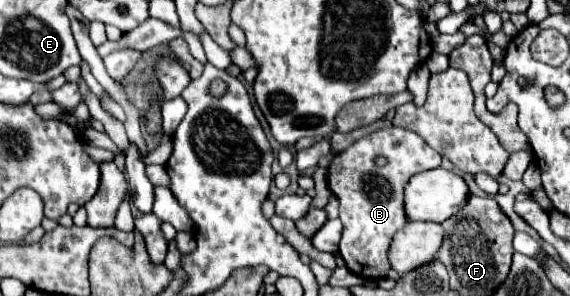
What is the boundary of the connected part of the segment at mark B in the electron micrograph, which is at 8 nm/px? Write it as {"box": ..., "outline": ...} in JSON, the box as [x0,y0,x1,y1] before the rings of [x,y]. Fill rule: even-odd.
{"box":[311,127,441,279],"outline":[[[387,127],[373,131],[349,149],[337,153],[327,169],[327,183],[333,195],[339,199],[339,219],[327,221],[313,237],[311,243],[319,251],[341,251],[347,267],[363,279],[383,279],[391,269],[387,261],[387,249],[391,237],[401,229],[407,219],[403,213],[403,187],[411,175],[435,169],[441,165],[441,155],[431,149],[417,133]],[[377,157],[385,157],[387,163],[377,165]],[[343,223],[343,237],[341,237]]]}

